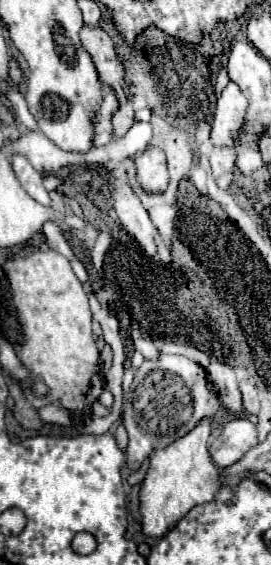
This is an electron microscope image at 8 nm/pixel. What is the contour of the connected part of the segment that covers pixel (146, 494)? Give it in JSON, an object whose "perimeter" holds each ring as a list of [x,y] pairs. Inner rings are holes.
{"perimeter":[[[201,420],[195,430],[175,440],[167,448],[155,450],[149,458],[149,468],[139,492],[141,502],[141,530],[145,536],[163,538],[173,524],[177,524],[193,506],[211,502],[219,490],[219,468],[211,462],[207,442],[211,440],[209,420]]]}

